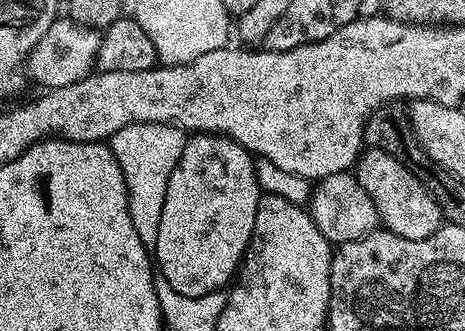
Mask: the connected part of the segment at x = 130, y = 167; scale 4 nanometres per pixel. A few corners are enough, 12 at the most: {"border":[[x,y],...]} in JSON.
{"border":[[124,126],[108,141],[124,174],[128,214],[153,246],[168,178],[187,133]]}

